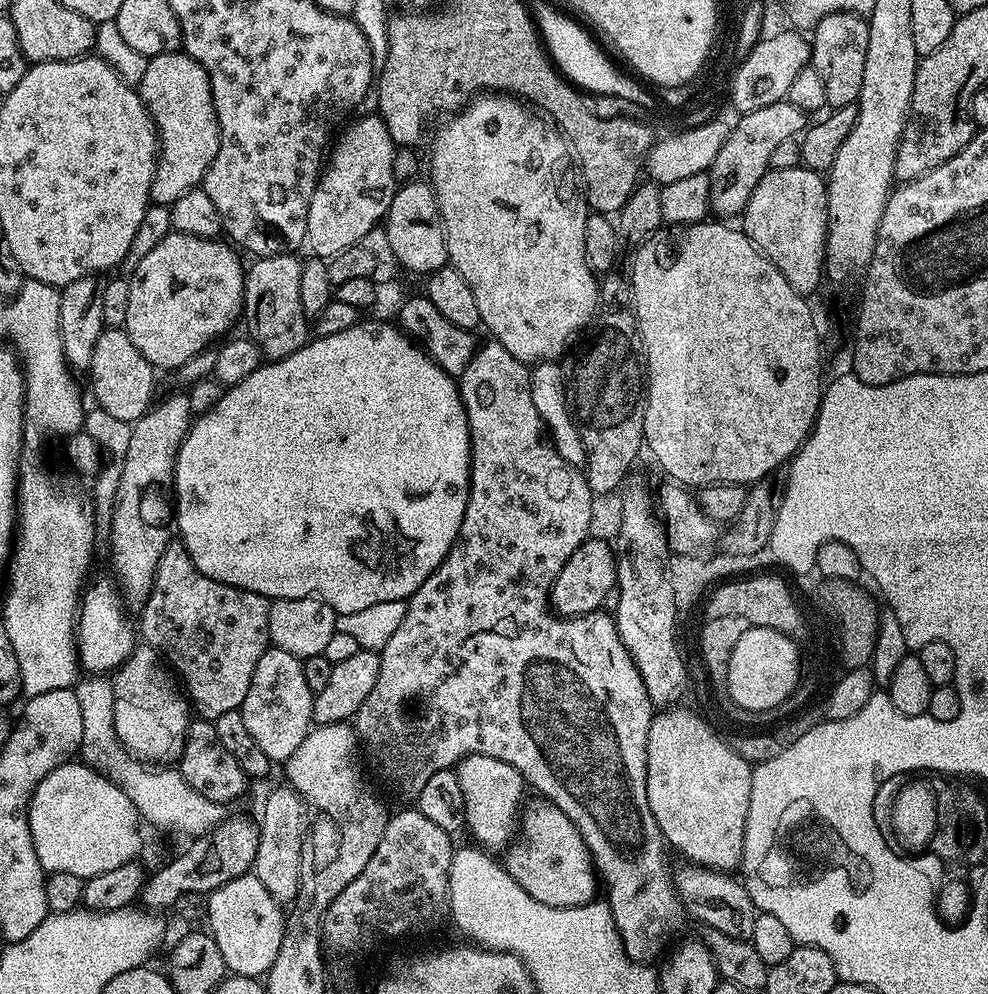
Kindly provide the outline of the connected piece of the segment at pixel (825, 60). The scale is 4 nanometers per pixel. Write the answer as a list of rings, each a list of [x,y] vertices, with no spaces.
[[[850,12],[826,14],[810,32],[810,67],[818,70],[822,82],[826,82],[826,105],[829,109],[856,104],[862,90],[862,73],[866,67],[866,42],[870,42],[868,21],[863,15]]]

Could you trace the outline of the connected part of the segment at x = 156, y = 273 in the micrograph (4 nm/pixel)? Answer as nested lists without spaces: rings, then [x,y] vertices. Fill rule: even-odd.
[[[171,231],[138,262],[128,280],[130,306],[123,329],[153,369],[183,368],[194,354],[219,341],[223,332],[241,319],[246,268],[240,265],[239,255],[223,239],[194,238]]]

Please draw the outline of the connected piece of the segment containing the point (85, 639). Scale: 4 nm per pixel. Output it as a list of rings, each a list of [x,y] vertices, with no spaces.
[[[111,579],[96,580],[83,589],[76,621],[76,655],[81,669],[88,674],[112,674],[116,669],[125,664],[132,656],[133,648],[137,647],[138,636],[134,631],[134,624],[128,621],[125,601],[122,599],[121,590]]]

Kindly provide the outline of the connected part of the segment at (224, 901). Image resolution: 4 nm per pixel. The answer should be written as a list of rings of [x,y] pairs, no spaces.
[[[255,874],[226,882],[206,900],[207,931],[214,942],[218,942],[218,950],[222,950],[225,969],[237,976],[260,978],[270,970],[282,946],[285,919],[286,912],[281,901],[274,899]]]

